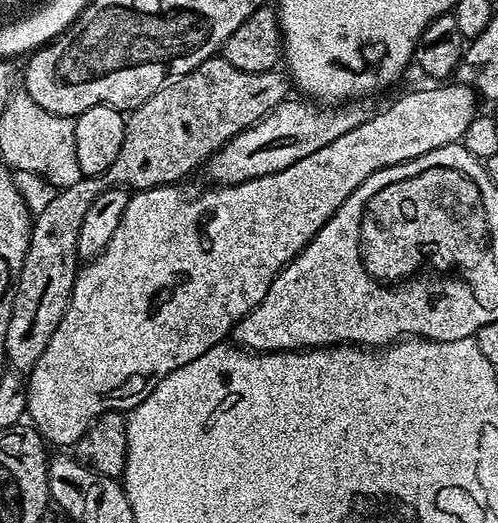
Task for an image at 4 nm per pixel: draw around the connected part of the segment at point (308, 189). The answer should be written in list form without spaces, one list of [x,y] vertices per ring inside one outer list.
[[[432,84],[429,90],[412,90],[409,94],[394,99],[385,110],[377,109],[370,120],[358,124],[358,128],[350,128],[350,132],[346,132],[346,136],[340,136],[324,148],[319,148],[310,156],[303,157],[302,160],[298,160],[297,163],[291,164],[288,168],[273,175],[246,180],[242,184],[234,184],[233,186],[216,186],[211,188],[212,190],[202,191],[201,194],[187,194],[186,191],[180,190],[184,188],[176,184],[135,191],[129,197],[126,212],[122,216],[122,221],[118,224],[118,229],[114,232],[114,237],[110,240],[108,247],[99,256],[85,261],[77,269],[70,304],[66,308],[54,336],[50,336],[50,344],[46,344],[46,352],[42,352],[42,356],[38,356],[38,364],[34,364],[32,373],[27,375],[27,421],[39,432],[45,443],[52,445],[53,442],[54,445],[60,446],[56,448],[72,448],[75,447],[76,441],[84,435],[86,428],[90,428],[90,424],[98,416],[111,410],[127,412],[138,404],[142,404],[142,400],[146,400],[146,396],[150,396],[150,392],[154,392],[154,388],[167,374],[182,368],[182,364],[190,364],[190,360],[198,360],[198,356],[202,356],[202,352],[221,345],[231,335],[233,326],[237,326],[250,311],[258,308],[258,304],[262,304],[262,296],[266,296],[266,292],[270,292],[270,284],[278,276],[278,272],[282,272],[285,264],[293,262],[303,252],[304,246],[310,244],[310,240],[314,240],[314,236],[326,224],[326,220],[330,220],[334,216],[334,212],[338,212],[338,208],[342,208],[342,204],[346,204],[348,197],[367,178],[374,176],[374,172],[409,162],[418,156],[426,156],[426,152],[430,152],[434,148],[457,145],[463,139],[466,128],[470,128],[470,120],[474,120],[477,116],[476,102],[478,103],[478,95],[471,86]]]

